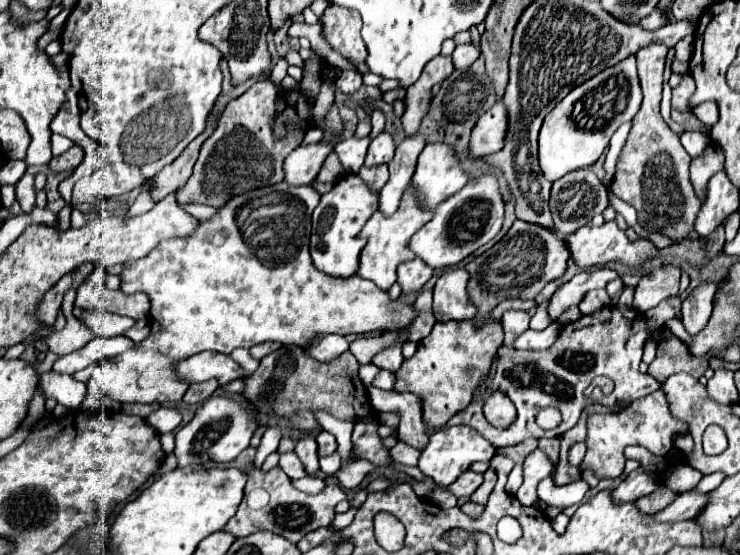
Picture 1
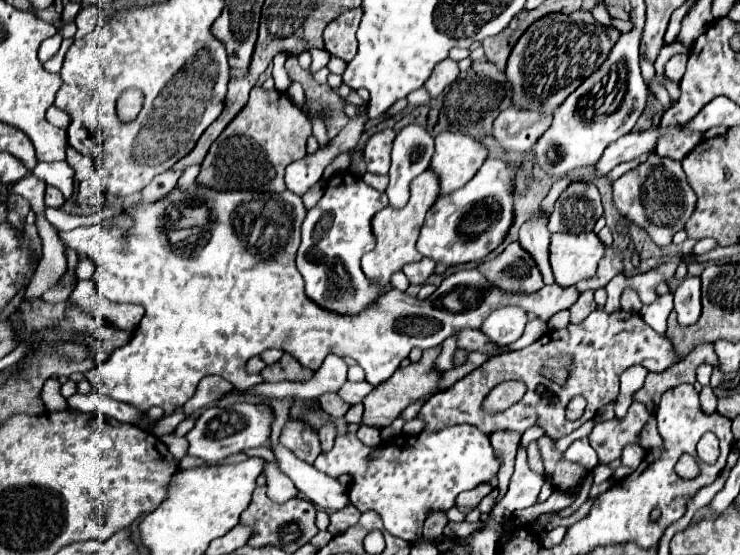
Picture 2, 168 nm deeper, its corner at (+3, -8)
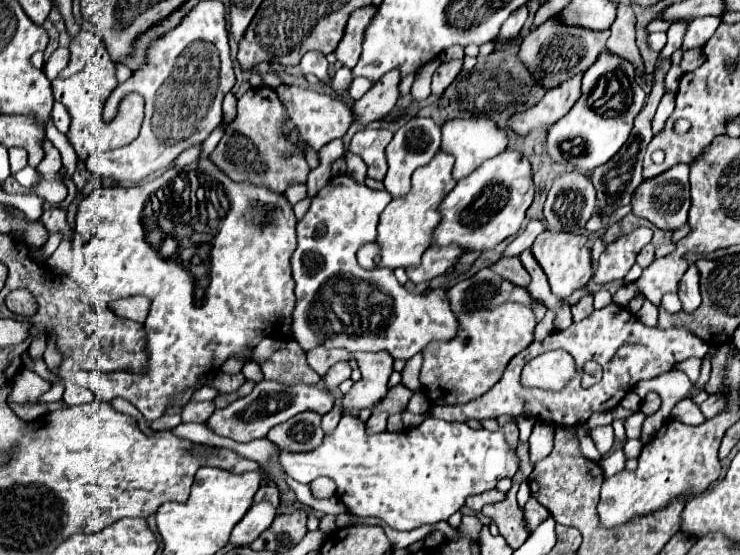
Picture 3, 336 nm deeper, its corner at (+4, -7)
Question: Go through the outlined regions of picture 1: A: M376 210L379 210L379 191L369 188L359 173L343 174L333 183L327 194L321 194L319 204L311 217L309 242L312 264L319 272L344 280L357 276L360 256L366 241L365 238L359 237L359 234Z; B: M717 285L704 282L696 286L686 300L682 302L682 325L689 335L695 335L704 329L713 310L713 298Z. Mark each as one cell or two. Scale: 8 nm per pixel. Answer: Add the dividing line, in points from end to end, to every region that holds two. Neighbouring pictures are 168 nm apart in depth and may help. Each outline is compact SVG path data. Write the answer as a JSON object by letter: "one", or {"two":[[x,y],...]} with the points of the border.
{"A":"one","B":"one"}

